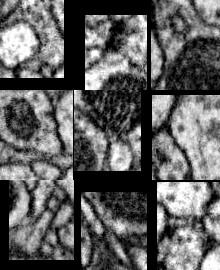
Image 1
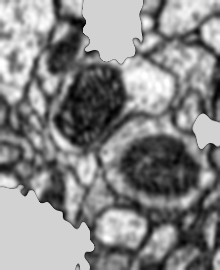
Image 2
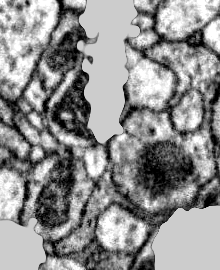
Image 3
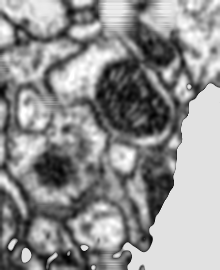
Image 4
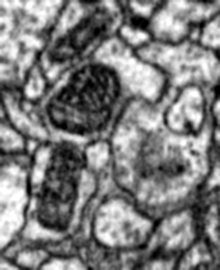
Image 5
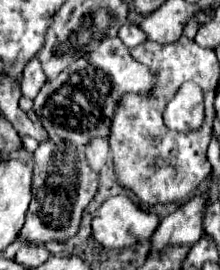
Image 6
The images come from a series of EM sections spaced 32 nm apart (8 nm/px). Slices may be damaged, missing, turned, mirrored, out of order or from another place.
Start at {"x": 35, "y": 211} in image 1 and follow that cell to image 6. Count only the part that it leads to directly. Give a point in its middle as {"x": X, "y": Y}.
{"x": 33, "y": 78}

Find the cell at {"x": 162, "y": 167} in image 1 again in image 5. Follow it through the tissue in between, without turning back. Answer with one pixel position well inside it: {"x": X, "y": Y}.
{"x": 82, "y": 27}

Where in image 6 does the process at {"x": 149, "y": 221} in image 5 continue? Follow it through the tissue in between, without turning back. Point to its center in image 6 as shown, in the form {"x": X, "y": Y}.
{"x": 118, "y": 224}

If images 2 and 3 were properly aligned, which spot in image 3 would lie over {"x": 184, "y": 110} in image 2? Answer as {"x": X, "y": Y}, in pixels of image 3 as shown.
{"x": 184, "y": 110}

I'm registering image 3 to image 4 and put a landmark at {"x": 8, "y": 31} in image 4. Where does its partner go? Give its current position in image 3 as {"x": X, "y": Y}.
{"x": 209, "y": 32}

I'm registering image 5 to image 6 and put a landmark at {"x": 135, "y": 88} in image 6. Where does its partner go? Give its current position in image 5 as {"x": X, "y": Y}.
{"x": 139, "y": 88}

